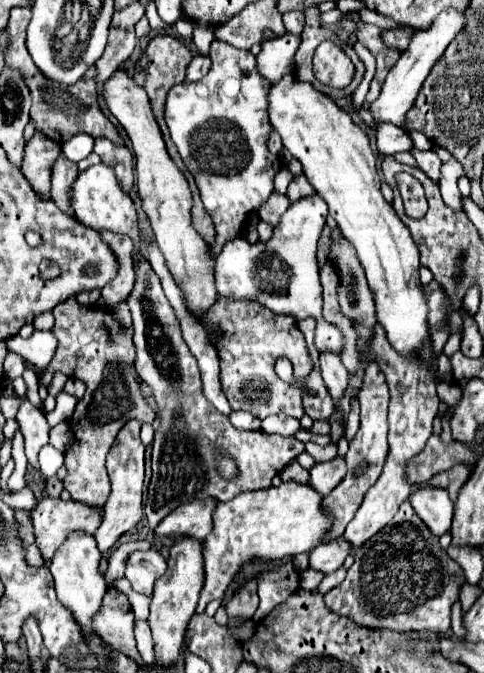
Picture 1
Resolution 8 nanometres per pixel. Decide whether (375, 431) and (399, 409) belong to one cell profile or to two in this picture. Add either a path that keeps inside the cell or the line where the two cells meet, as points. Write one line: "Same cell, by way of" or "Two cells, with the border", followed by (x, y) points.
Two cells, with the border (359, 509), (364, 496), (382, 473), (388, 453), (387, 435), (389, 432), (388, 383), (378, 365), (373, 364), (365, 367)

